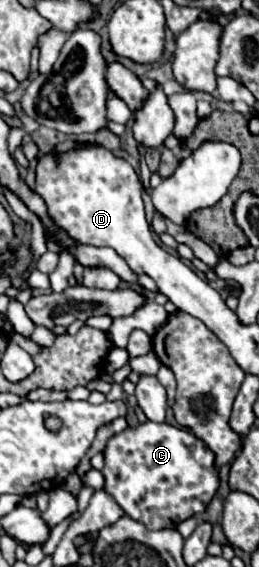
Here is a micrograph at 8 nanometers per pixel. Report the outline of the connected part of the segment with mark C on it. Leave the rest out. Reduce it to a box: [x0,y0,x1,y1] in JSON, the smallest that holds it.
[101,421,221,529]

